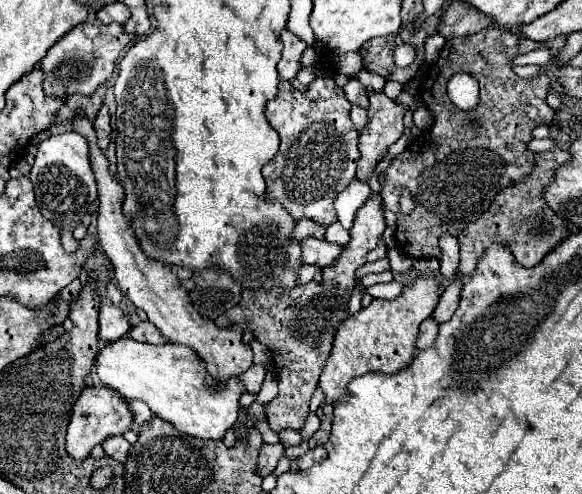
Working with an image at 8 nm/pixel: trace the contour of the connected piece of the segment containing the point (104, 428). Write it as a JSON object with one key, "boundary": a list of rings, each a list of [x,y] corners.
{"boundary":[[[87,386],[73,406],[71,422],[67,428],[67,452],[75,460],[85,460],[95,446],[103,444],[103,440],[107,440],[109,436],[121,436],[125,430],[131,430],[131,426],[133,414],[127,406],[127,400],[121,398],[119,392],[105,386]]]}

